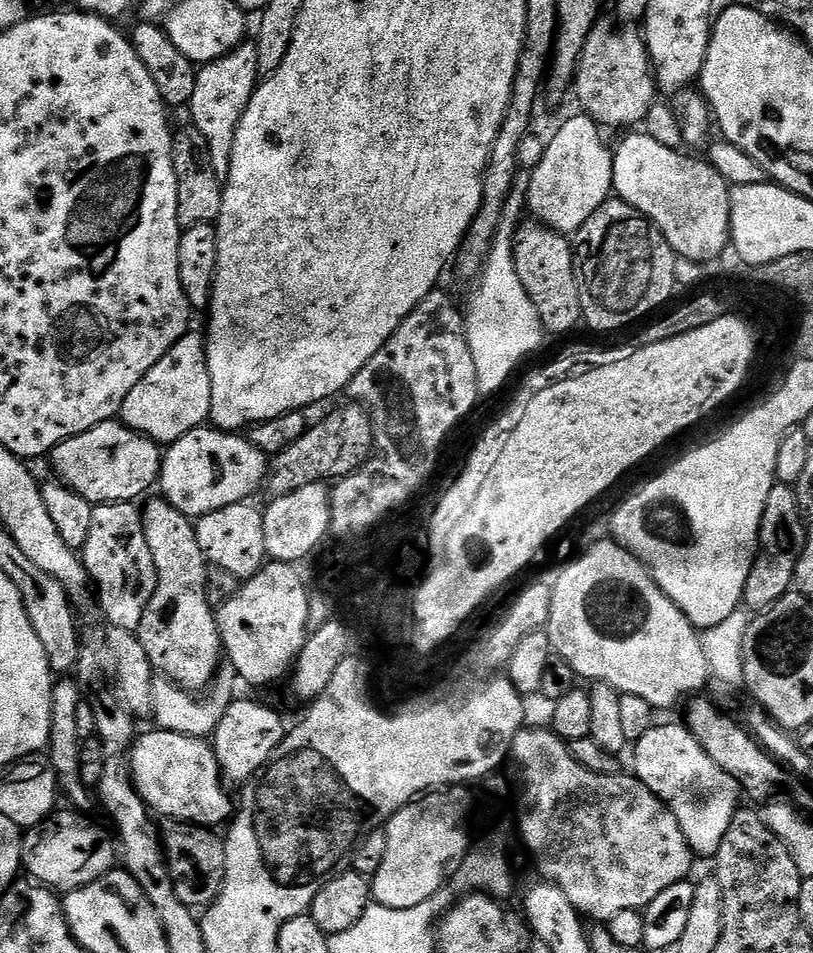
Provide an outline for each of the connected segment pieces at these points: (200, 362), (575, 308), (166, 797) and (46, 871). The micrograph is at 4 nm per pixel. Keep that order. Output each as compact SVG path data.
M190 330L144 375L142 382L126 394L119 419L142 436L148 436L161 446L181 440L201 427L212 414L212 383L208 369L208 345L205 337Z
M535 218L528 221L516 232L516 244L512 248L512 257L518 270L518 278L522 278L522 286L526 286L526 294L530 294L530 302L540 315L545 333L560 336L563 332L572 332L581 327L584 311L580 297L580 281L578 264L572 257L572 248L568 245L567 235L547 228Z
M153 730L139 737L132 751L132 773L136 792L144 799L153 813L161 812L172 822L191 822L209 830L215 829L215 824L227 825L234 815L234 800L228 797L224 789L225 777L222 775L220 762L216 757L215 747L207 739L190 737L186 734Z
M62 812L31 829L22 840L23 871L29 872L35 883L57 894L67 894L93 884L118 864L118 844L113 837L111 840L98 825L87 824L83 815Z

